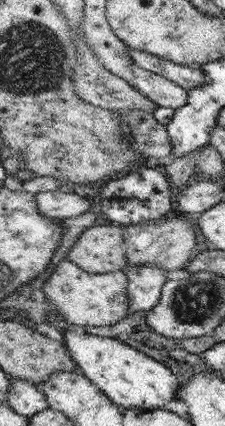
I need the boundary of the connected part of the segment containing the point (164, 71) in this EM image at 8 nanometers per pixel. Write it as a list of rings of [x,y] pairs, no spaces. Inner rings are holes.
[[[129,47],[129,56],[132,62],[145,71],[163,76],[174,84],[181,86],[185,91],[201,88],[207,84],[205,73],[199,66],[180,65],[159,56]]]

